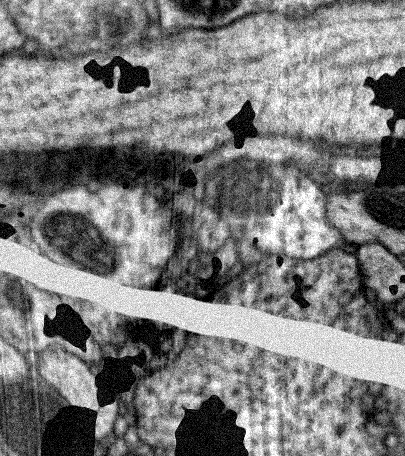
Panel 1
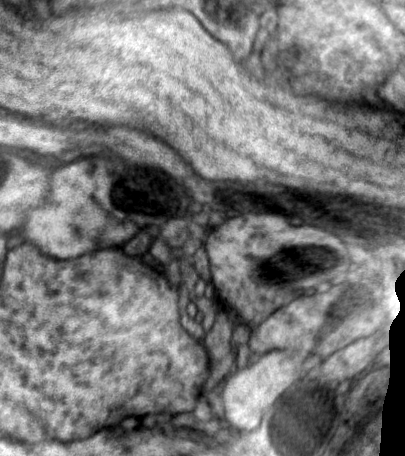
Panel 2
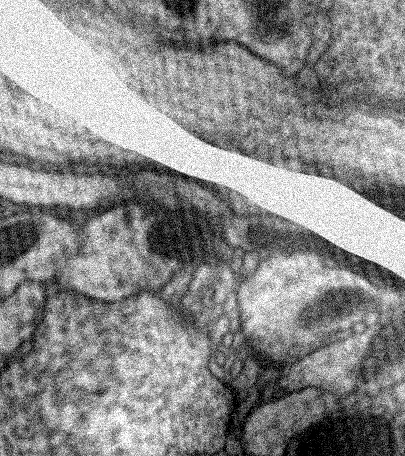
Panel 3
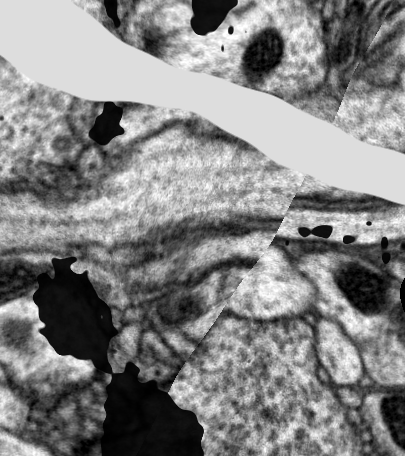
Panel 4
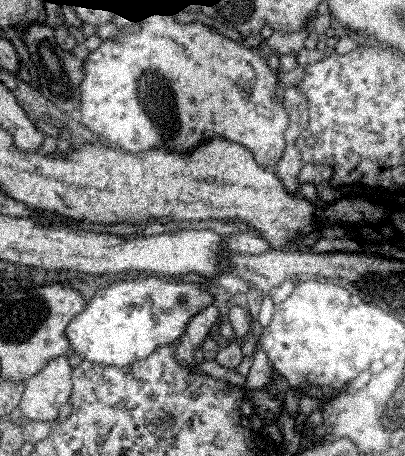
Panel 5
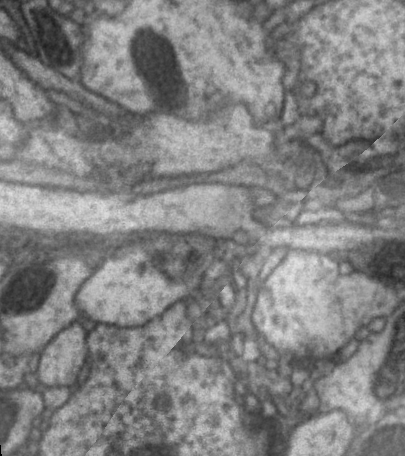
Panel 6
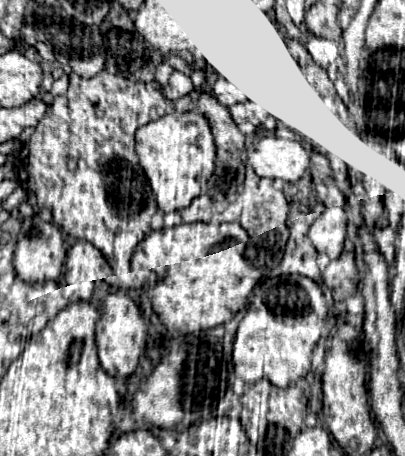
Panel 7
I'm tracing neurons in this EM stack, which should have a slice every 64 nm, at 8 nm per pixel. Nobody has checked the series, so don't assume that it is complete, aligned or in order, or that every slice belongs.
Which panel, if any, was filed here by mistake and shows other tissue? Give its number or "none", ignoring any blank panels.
7

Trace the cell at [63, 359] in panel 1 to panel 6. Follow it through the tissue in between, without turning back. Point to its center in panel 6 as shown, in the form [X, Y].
[315, 446]

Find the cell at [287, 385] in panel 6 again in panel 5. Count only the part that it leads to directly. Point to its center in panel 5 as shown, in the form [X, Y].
[269, 408]

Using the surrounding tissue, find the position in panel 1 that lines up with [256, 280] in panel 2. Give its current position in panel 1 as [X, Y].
[106, 268]

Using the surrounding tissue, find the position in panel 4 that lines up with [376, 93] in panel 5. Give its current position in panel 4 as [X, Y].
[9, 98]

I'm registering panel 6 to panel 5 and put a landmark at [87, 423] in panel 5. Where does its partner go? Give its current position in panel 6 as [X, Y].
[106, 385]

